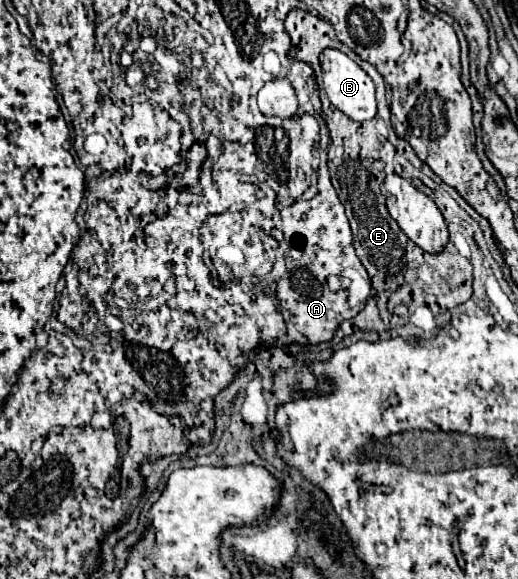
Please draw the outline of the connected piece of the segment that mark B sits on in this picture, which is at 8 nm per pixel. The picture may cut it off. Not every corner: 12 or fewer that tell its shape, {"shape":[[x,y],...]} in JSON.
{"shape":[[339,49],[321,57],[329,101],[353,121],[377,113],[371,77]]}

